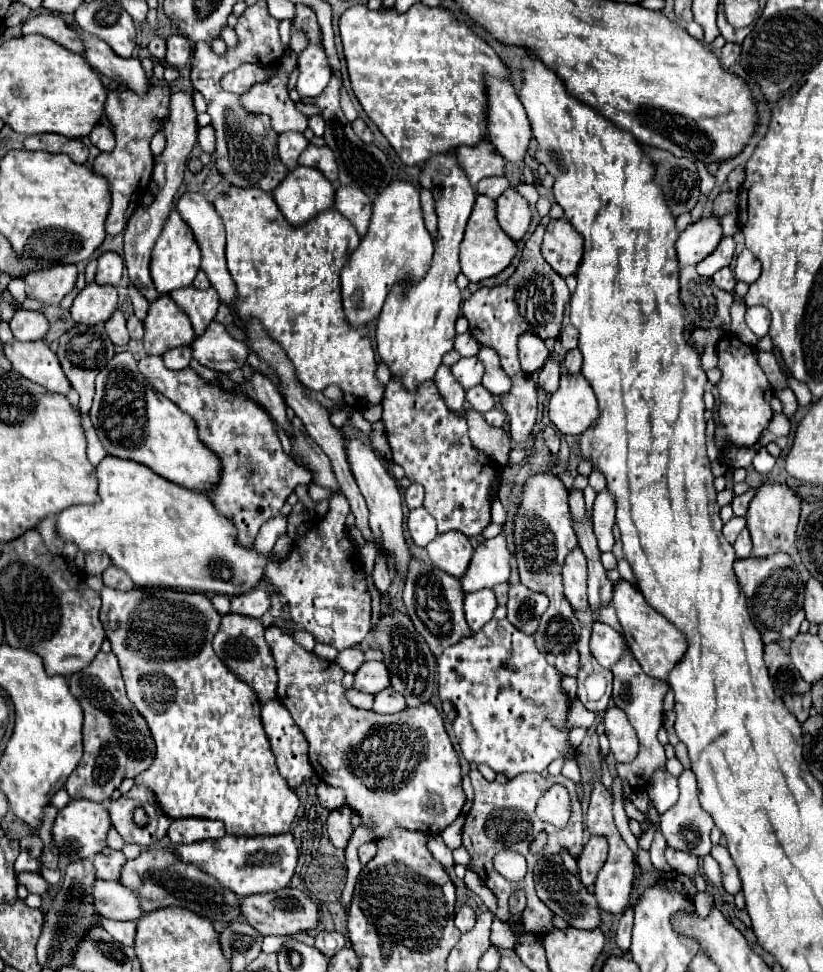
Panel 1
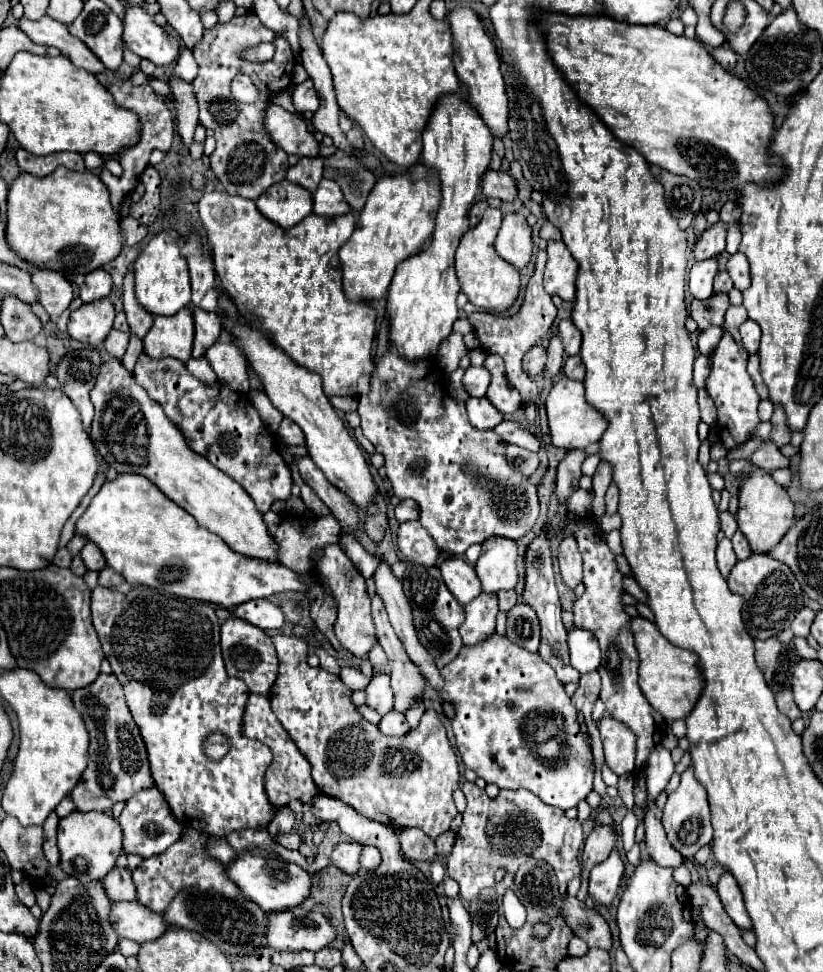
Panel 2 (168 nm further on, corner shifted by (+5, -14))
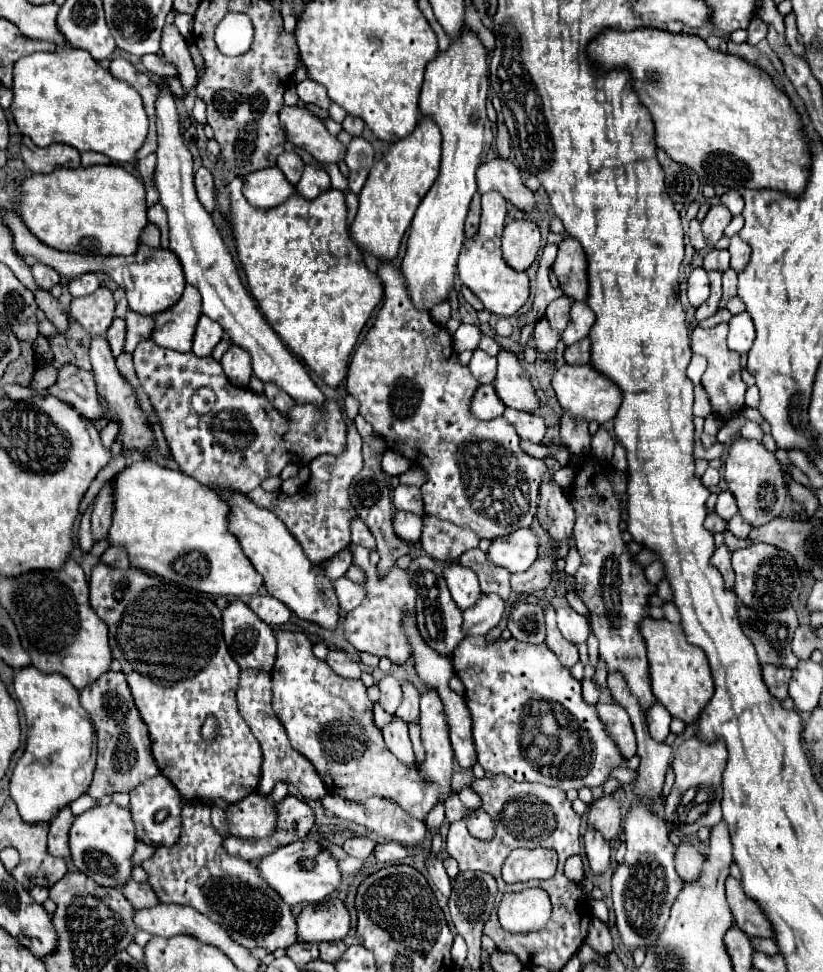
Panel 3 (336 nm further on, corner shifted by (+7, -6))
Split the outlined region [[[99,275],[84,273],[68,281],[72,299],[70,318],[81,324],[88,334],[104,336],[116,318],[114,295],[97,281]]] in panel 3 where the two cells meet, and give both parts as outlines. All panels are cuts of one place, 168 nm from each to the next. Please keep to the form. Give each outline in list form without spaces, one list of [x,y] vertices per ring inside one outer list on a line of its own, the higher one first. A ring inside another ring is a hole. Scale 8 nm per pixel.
[[[84,273],[84,275],[79,275],[68,281],[69,293],[73,298],[85,297],[95,290],[99,289],[102,285],[102,281],[97,281],[99,275],[94,273]]]
[[[104,285],[95,292],[72,299],[70,318],[81,324],[88,334],[104,336],[116,318],[114,295]]]

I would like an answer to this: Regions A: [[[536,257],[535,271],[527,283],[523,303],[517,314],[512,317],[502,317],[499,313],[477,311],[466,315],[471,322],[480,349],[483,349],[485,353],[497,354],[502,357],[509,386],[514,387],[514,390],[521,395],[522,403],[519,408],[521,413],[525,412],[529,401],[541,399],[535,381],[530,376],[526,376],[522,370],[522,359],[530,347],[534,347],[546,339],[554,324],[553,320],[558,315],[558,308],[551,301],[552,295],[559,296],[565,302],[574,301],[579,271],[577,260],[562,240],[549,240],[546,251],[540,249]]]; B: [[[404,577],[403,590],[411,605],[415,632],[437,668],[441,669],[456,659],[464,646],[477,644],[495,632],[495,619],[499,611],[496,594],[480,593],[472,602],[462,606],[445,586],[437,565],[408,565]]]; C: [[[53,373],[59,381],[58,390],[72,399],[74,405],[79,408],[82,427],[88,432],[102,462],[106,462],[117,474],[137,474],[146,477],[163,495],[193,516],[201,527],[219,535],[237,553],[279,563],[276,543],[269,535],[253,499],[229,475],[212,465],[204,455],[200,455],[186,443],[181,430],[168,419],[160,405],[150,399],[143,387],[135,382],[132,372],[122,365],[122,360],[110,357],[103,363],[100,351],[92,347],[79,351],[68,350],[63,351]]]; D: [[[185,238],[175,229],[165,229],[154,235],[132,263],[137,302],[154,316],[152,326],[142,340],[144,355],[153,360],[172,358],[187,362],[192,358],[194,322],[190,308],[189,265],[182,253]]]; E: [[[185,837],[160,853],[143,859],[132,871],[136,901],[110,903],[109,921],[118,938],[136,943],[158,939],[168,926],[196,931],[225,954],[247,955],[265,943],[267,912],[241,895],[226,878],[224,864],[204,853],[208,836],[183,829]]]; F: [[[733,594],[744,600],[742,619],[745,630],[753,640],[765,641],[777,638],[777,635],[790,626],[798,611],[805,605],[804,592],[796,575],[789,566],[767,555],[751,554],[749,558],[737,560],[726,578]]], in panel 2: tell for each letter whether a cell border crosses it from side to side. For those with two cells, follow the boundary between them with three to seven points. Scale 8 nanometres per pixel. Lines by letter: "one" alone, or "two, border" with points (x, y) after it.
A: two, border (546, 251), (546, 261), (542, 272), (542, 285), (551, 296)
B: two, border (464, 606), (464, 618), (458, 627), (458, 632), (464, 645)
C: two, border (103, 363), (89, 391), (90, 401), (93, 405), (93, 416), (88, 431)
D: two, border (189, 306), (183, 306), (172, 314), (156, 314), (154, 316)
E: two, border (136, 901), (156, 912), (168, 925)
F: one

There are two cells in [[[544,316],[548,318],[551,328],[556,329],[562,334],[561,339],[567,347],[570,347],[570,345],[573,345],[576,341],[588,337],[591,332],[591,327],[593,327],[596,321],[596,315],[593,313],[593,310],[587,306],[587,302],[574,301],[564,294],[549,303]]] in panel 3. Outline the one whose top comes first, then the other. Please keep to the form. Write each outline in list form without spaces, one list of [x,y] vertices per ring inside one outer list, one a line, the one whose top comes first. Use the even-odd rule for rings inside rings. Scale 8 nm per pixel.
[[[562,294],[549,303],[544,314],[548,318],[551,328],[556,329],[560,334],[565,331],[569,323],[572,304],[573,300],[567,297],[567,295]]]
[[[574,301],[571,306],[570,318],[561,339],[567,347],[588,337],[591,327],[596,321],[596,315],[593,310],[587,306],[587,302]]]

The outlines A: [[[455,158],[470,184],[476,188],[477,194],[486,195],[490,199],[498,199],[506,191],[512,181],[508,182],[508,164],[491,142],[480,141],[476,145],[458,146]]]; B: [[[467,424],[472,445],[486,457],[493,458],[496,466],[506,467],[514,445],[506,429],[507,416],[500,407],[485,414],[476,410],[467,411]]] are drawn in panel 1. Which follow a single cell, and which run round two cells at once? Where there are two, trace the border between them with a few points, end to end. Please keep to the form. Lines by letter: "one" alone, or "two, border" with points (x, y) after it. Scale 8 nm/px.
A: two, border (507, 175), (484, 177), (476, 187)
B: two, border (483, 414), (483, 418), (489, 424), (505, 427)

